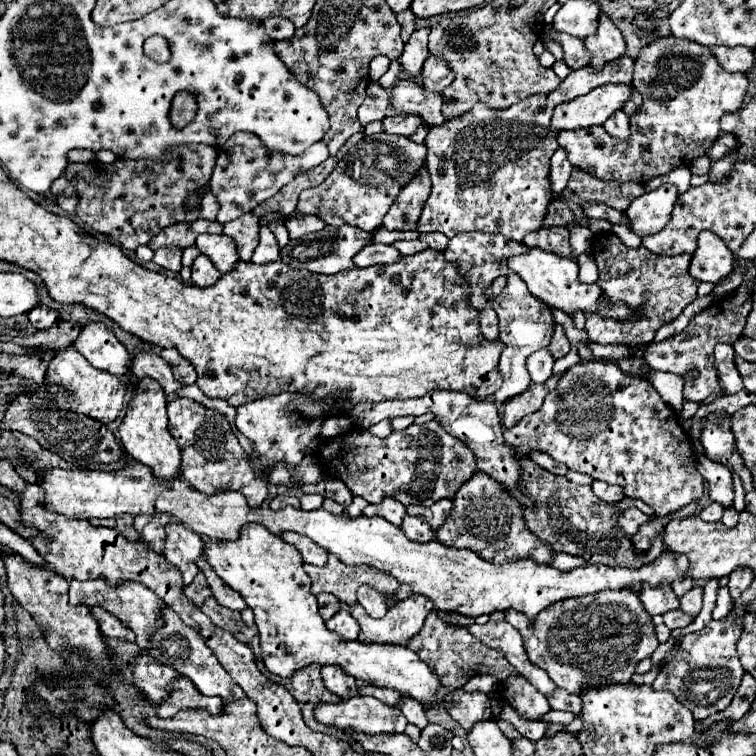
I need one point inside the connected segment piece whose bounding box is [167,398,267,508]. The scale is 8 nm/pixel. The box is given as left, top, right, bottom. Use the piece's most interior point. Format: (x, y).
(211, 459)

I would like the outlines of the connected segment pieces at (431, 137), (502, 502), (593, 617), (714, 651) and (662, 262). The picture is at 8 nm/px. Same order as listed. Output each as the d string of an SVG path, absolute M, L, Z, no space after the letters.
M621 56L619 60L609 62L603 72L591 72L591 68L579 68L573 70L557 90L549 94L537 94L527 100L521 100L519 104L513 104L511 108L505 108L503 112L495 112L493 108L483 108L477 104L471 112L465 116L451 118L443 122L441 126L431 126L429 134L425 138L427 144L427 170L431 174L431 194L423 206L423 214L419 218L417 230L419 232L443 232L447 238L455 236L457 232L483 232L483 234L503 234L509 240L521 242L527 232L533 228L539 228L545 220L547 212L547 172L549 172L549 158L559 148L555 136L557 132L551 132L549 120L555 104L561 104L565 100L573 100L579 94L587 94L597 86L619 82L619 84L631 84L633 76L633 58Z
M477 472L467 484L463 484L453 504L455 512L451 512L451 520L447 520L443 528L435 530L437 540L445 546L473 550L493 564L503 564L523 556L549 564L549 558L555 554L549 548L549 544L535 540L535 536L525 528L519 502L513 496L509 496L509 492L503 486L499 486L491 476L483 472Z
M631 590L627 592L597 592L591 596L561 600L551 608L539 612L535 624L527 624L527 618L515 610L505 612L505 622L513 624L523 636L523 646L529 660L543 668L549 678L571 694L581 694L585 688L603 688L611 684L627 684L635 672L637 662L649 658L657 648L655 624L651 616L645 612L643 604L639 604L639 596Z
M731 614L723 620L711 620L701 632L687 634L681 640L679 652L673 656L673 660L661 666L653 688L671 692L683 706L693 712L695 720L705 720L707 716L725 710L731 704L743 676L743 666L735 650L739 636L741 626L735 624Z
M613 232L599 234L593 242L593 258L599 268L597 286L601 288L601 298L611 306L625 302L635 316L629 320L607 318L601 312L585 314L585 332L597 344L623 344L633 348L643 348L655 338L655 332L681 314L681 310L697 298L699 282L689 274L689 254L679 256L655 256L647 248L627 248L619 236Z

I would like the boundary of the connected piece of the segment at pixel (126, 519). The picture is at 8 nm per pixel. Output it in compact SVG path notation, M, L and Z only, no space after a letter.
M123 514L123 516L119 516L119 518L109 518L109 520L99 520L99 518L91 518L89 520L93 526L109 526L109 528L113 528L113 530L117 530L119 534L123 534L127 540L131 540L131 542L137 542L139 538L137 538L137 534L133 532L133 516L129 516L129 514Z

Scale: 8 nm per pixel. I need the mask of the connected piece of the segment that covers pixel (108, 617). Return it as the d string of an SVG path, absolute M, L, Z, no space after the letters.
M99 606L91 608L91 614L99 622L99 628L101 628L103 636L107 636L107 638L121 638L121 640L135 640L135 632L131 628L127 628L119 618L115 618L105 608L99 608Z

